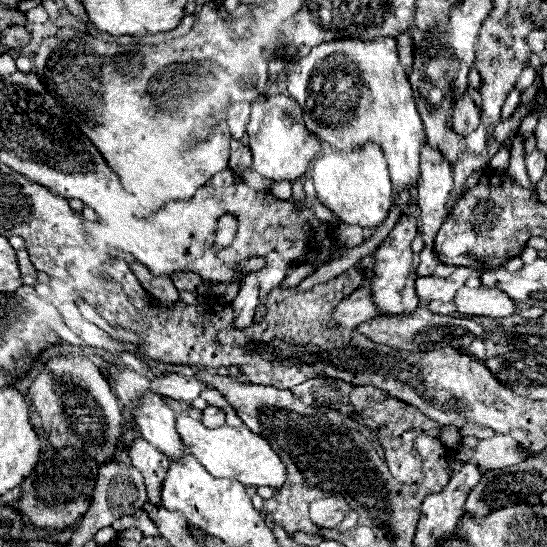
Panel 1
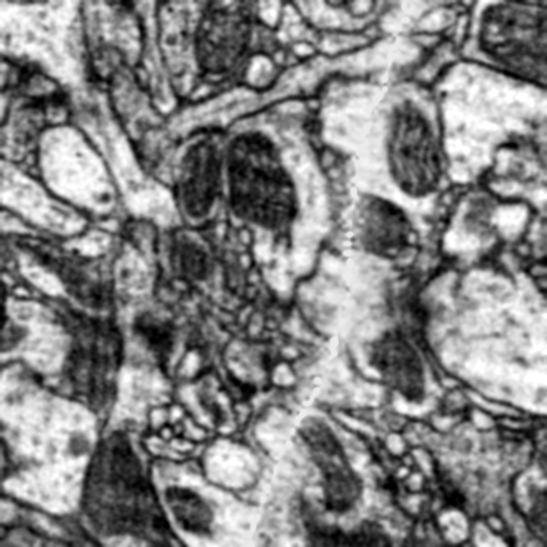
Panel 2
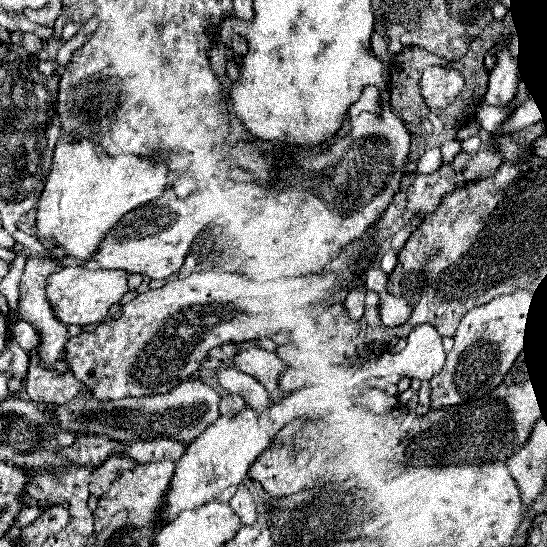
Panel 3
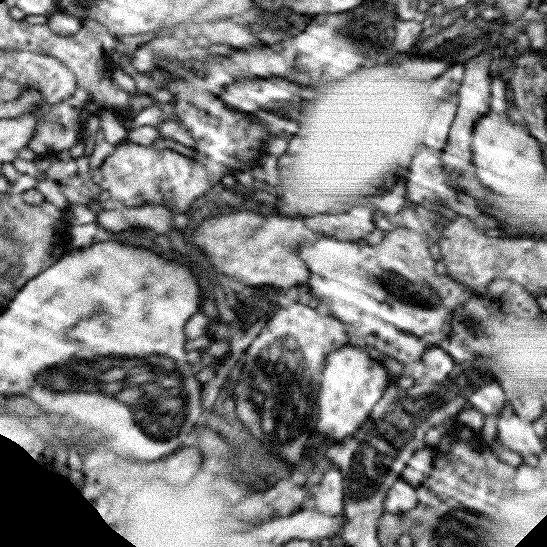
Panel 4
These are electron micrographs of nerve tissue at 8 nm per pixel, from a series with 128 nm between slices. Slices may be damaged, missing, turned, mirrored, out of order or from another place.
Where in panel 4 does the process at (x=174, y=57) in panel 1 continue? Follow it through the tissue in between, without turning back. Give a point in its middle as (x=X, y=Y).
(x=251, y=247)

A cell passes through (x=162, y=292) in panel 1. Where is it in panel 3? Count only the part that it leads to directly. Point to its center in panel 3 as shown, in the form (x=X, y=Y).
(x=296, y=359)

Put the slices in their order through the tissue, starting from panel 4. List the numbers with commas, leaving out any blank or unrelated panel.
4, 2, 3, 1

